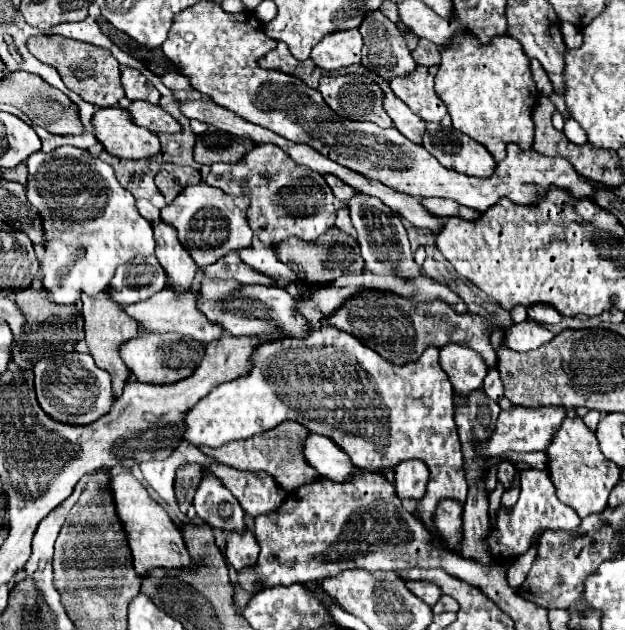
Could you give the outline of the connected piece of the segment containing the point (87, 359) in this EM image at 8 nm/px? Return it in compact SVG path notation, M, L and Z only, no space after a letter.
M66 353L56 359L40 359L34 367L34 387L42 411L58 423L88 425L106 415L112 407L110 375L98 369L88 353Z

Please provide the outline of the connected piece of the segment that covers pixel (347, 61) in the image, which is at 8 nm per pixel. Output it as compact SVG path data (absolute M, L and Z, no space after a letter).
M358 29L336 31L326 35L312 49L310 59L314 61L316 67L336 71L360 63L360 49L362 49L362 37Z

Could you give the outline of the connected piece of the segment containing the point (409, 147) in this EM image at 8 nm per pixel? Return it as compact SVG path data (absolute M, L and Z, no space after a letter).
M204 1L204 3L192 5L188 9L180 11L180 15L176 15L176 19L172 21L172 27L168 31L168 39L162 43L162 53L176 65L176 69L182 75L186 75L190 79L190 85L196 91L210 97L220 107L236 113L244 121L250 121L250 123L256 123L264 129L274 131L274 133L282 135L284 139L292 141L292 143L302 143L302 145L314 147L324 157L328 157L328 159L332 159L332 161L364 175L366 179L376 179L376 181L388 185L394 191L414 195L414 197L420 197L420 199L422 197L452 199L452 201L456 201L460 205L466 205L470 209L476 209L480 213L484 213L488 207L496 205L498 199L502 199L502 197L510 199L516 205L536 205L550 191L550 187L564 189L576 199L596 201L596 187L588 179L584 179L572 167L572 163L568 159L564 159L564 157L546 157L546 155L540 155L534 149L524 151L514 143L508 145L508 155L498 163L498 167L496 167L496 171L490 179L468 177L468 175L456 173L452 169L446 169L422 145L412 143L410 139L404 139L404 135L400 135L400 131L396 131L394 127L382 129L374 123L358 123L358 121L344 119L344 117L336 115L324 103L322 95L316 89L310 89L300 79L296 79L292 75L286 75L282 71L272 71L272 69L258 67L258 61L264 55L268 55L270 49L274 49L274 47L276 47L276 41L272 41L264 35L262 23L254 17L252 11L232 15L232 13L222 11L222 7L218 3Z

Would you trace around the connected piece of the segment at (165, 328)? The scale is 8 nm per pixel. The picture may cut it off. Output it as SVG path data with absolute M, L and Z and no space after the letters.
M166 287L166 289L162 289L160 293L156 293L154 297L146 299L146 301L124 307L124 311L148 333L168 333L168 331L170 333L180 333L180 335L188 335L188 337L206 345L206 343L218 339L224 331L218 325L212 325L210 321L206 321L204 315L200 315L200 311L196 307L196 297L198 295L200 295L200 291L196 291L196 289L188 289L188 291L178 293L172 287Z

